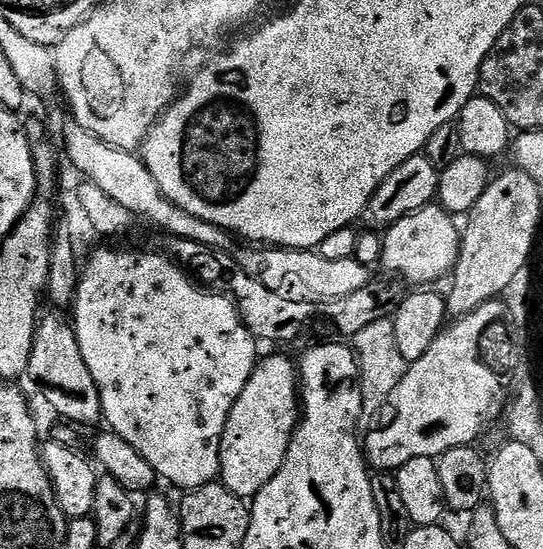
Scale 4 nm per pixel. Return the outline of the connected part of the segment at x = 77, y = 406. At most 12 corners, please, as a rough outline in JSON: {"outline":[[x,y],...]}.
{"outline":[[39,318],[26,375],[68,422],[102,419],[73,326]]}

